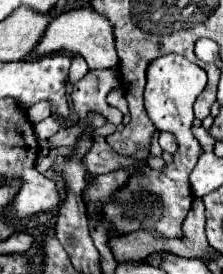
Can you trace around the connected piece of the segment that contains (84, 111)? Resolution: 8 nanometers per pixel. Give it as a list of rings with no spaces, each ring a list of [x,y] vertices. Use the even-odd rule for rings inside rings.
[[[107,68],[103,72],[103,76],[83,76],[83,80],[79,80],[71,92],[73,110],[77,114],[77,120],[85,122],[87,116],[93,112],[93,114],[107,118],[107,122],[121,124],[123,114],[105,102],[105,96],[115,86],[119,86],[119,70],[117,68]]]

